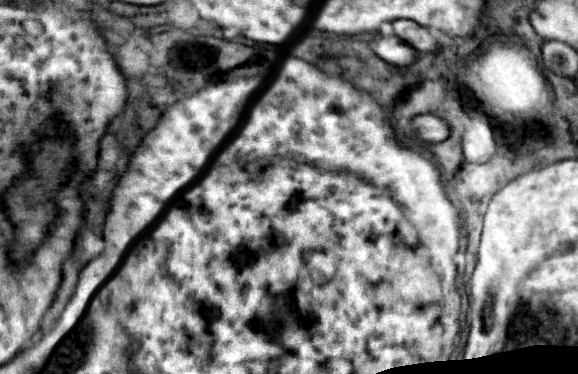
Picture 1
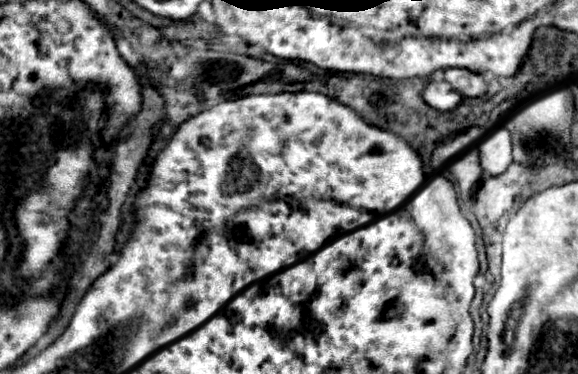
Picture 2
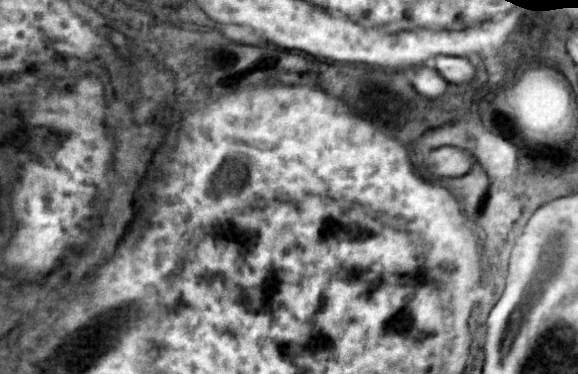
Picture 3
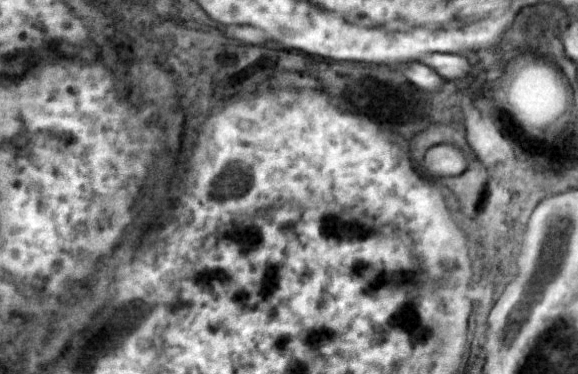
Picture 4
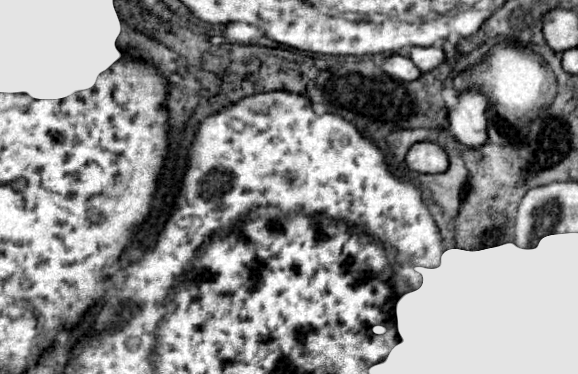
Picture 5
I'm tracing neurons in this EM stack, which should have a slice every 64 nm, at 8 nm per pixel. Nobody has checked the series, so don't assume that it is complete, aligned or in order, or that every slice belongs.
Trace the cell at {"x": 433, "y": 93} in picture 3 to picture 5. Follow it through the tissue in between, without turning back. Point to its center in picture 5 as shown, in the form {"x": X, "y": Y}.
{"x": 402, "y": 68}

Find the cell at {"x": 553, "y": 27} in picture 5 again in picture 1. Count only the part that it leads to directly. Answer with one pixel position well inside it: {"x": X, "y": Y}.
{"x": 572, "y": 17}

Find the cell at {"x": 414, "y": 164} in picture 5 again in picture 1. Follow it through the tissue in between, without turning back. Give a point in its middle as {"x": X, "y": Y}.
{"x": 430, "y": 128}

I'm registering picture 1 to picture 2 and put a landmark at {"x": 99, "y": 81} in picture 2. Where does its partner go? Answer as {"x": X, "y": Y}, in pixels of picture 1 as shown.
{"x": 77, "y": 76}

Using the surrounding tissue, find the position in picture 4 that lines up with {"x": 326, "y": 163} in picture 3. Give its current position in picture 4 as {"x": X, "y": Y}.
{"x": 331, "y": 160}

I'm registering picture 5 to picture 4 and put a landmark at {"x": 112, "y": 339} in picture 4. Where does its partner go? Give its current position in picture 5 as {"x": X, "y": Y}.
{"x": 100, "y": 338}

